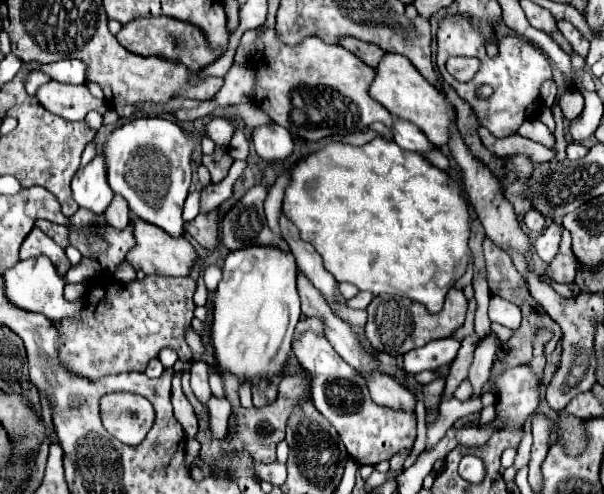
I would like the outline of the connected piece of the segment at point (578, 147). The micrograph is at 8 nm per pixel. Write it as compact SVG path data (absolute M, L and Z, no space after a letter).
M572 142L572 144L566 146L566 158L568 158L568 160L578 160L578 158L582 158L582 156L586 156L586 154L588 154L588 146L584 146L584 144Z

